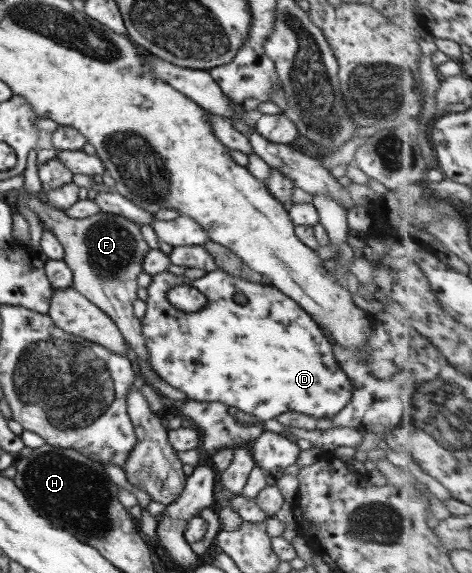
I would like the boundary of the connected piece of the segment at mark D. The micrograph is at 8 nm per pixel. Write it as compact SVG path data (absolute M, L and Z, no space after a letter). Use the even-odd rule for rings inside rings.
M214 271L206 273L202 278L191 280L183 276L175 276L171 272L163 272L162 274L153 275L153 281L147 288L147 312L141 319L141 328L143 328L143 338L145 338L145 344L147 344L148 360L152 370L161 379L165 380L169 386L185 392L187 399L196 400L199 402L222 402L227 404L228 407L235 406L238 410L243 410L245 414L250 414L259 419L261 423L270 418L277 418L283 413L301 413L307 416L313 416L313 418L332 418L337 415L337 412L341 408L345 408L347 403L353 396L353 384L349 381L346 373L338 366L338 362L335 361L335 354L333 354L333 345L328 340L327 336L323 334L323 329L310 318L310 314L303 308L300 308L291 298L288 298L272 285L265 285L262 283L256 284L255 282L248 282L248 280L236 278L231 274L223 271ZM188 285L196 290L199 290L205 299L207 305L197 312L182 312L176 310L173 306L169 305L166 300L166 290L170 290L175 286ZM235 294L243 294L245 296L245 304L241 302L235 302Z

